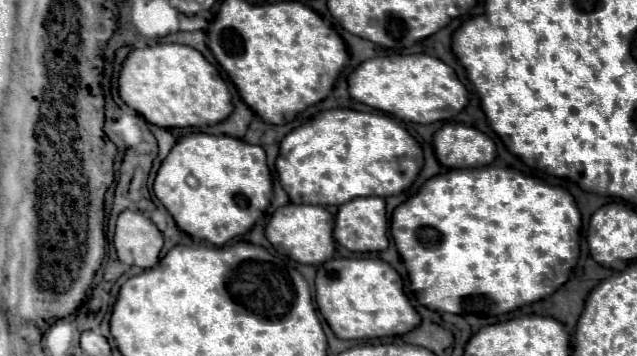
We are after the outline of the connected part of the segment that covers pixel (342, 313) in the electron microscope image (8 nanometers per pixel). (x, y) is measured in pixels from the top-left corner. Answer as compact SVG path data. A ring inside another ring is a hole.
M335 257L317 269L315 299L321 315L339 339L375 339L403 335L419 325L419 315L403 293L399 273L377 257Z

